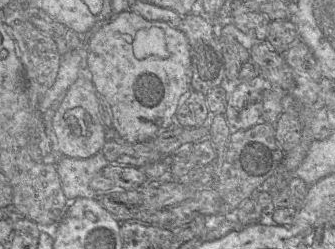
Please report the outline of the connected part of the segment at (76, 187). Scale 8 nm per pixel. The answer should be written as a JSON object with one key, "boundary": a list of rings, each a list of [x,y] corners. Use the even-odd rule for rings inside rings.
{"boundary":[[[101,151],[88,158],[62,156],[56,167],[67,201],[79,197],[95,197],[97,193],[90,189],[90,181],[107,164]]]}

